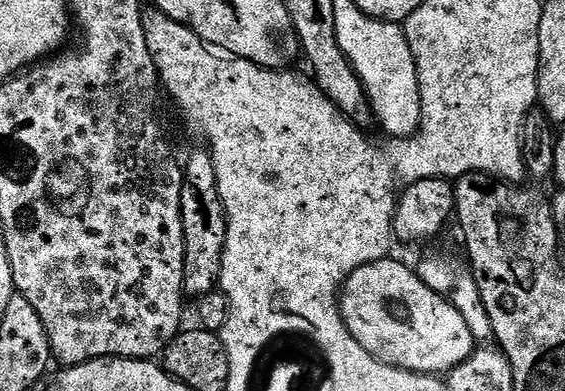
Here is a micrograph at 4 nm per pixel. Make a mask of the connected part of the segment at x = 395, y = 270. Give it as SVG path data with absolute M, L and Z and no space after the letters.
M383 259L355 268L339 291L345 327L353 334L356 346L365 354L372 355L378 363L400 367L402 371L448 373L474 354L475 338L467 327L461 307L454 305L446 296L432 291L420 274L416 270L413 272L408 265L405 261Z

